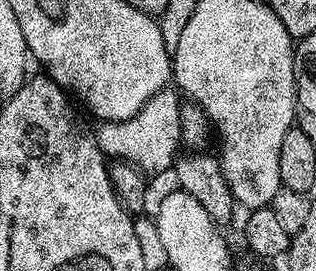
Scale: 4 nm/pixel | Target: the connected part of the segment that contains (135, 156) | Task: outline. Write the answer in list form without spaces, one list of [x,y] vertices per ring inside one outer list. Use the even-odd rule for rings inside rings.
[[[166,86],[148,100],[137,116],[132,116],[130,120],[110,120],[102,123],[101,129],[99,127],[96,129],[95,135],[106,157],[114,160],[130,160],[136,168],[140,168],[146,174],[165,172],[168,168],[170,171],[179,156],[177,148],[182,147],[181,131],[179,130],[179,110],[182,103],[179,99],[177,100],[176,95],[178,96],[178,93],[172,87]]]

